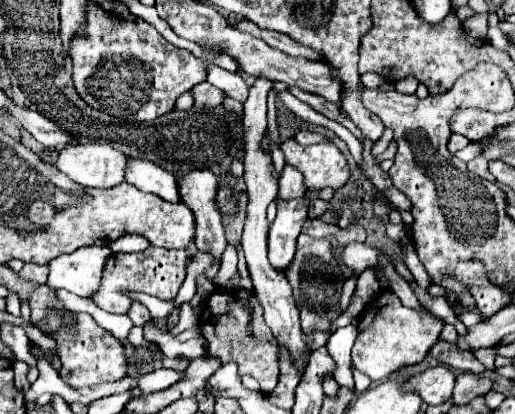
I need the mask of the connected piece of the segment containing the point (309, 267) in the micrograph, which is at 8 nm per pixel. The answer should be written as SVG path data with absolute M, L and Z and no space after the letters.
M301 234L297 240L297 252L291 264L285 268L285 276L293 286L293 296L301 314L303 334L311 336L315 332L329 332L331 324L341 316L339 298L345 282L345 268L341 258L335 256L335 248L329 240L315 240Z

